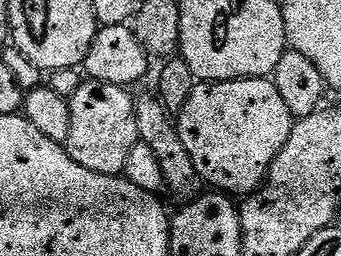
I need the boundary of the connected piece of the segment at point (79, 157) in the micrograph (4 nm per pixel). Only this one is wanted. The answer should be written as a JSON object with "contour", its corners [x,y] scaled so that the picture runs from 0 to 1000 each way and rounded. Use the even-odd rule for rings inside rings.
{"contour":[[[252,309],[223,371],[199,383],[211,496],[188,578],[223,637],[235,637],[235,652],[258,652],[258,668],[282,668],[293,684],[343,691],[367,680],[375,602],[411,559],[405,434],[396,383],[381,383],[381,363],[384,352],[364,332]]]}

